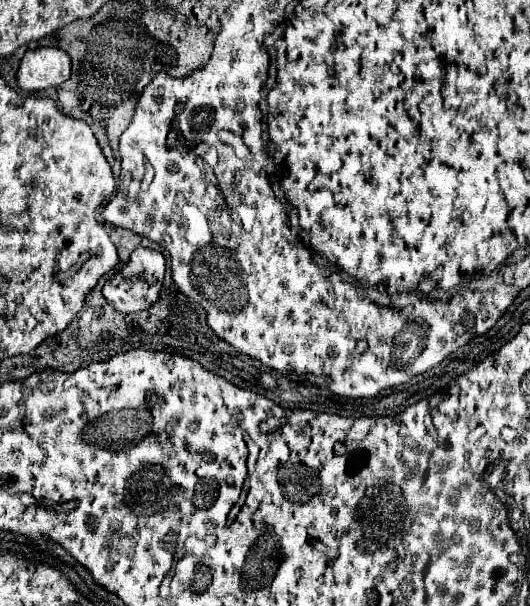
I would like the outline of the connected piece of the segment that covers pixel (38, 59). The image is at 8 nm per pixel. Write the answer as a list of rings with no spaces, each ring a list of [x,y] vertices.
[[[60,48],[28,50],[20,62],[16,82],[18,88],[26,92],[56,88],[70,76],[70,58]]]

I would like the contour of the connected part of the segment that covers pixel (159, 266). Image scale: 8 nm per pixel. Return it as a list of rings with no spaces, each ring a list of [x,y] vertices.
[[[138,246],[136,250],[132,250],[128,262],[116,272],[112,274],[102,288],[104,298],[122,314],[134,314],[134,312],[142,312],[148,306],[152,306],[162,290],[162,280],[164,280],[164,272],[166,272],[166,260],[162,256],[162,252],[158,250],[150,250],[150,248],[142,248]]]

